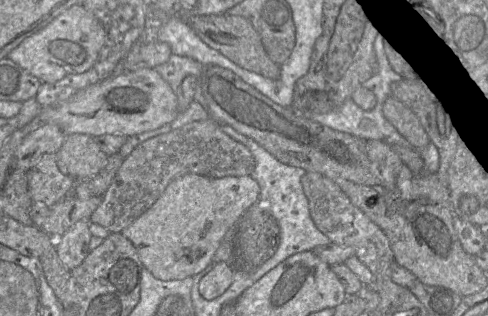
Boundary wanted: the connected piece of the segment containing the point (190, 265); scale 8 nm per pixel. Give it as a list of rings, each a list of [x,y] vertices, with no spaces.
[[[186,174],[173,180],[159,199],[120,233],[134,245],[142,265],[156,279],[182,280],[193,277],[213,263],[225,234],[259,198],[259,185],[251,176],[211,178]]]

